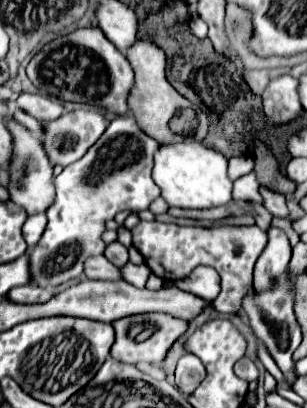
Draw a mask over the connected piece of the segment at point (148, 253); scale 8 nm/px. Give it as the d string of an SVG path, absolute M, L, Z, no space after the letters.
M140 222L132 230L132 238L146 264L162 280L184 280L196 266L212 266L222 278L222 292L210 306L222 314L242 314L242 302L252 290L256 258L268 244L268 234L258 226L222 226L206 230L162 222Z

